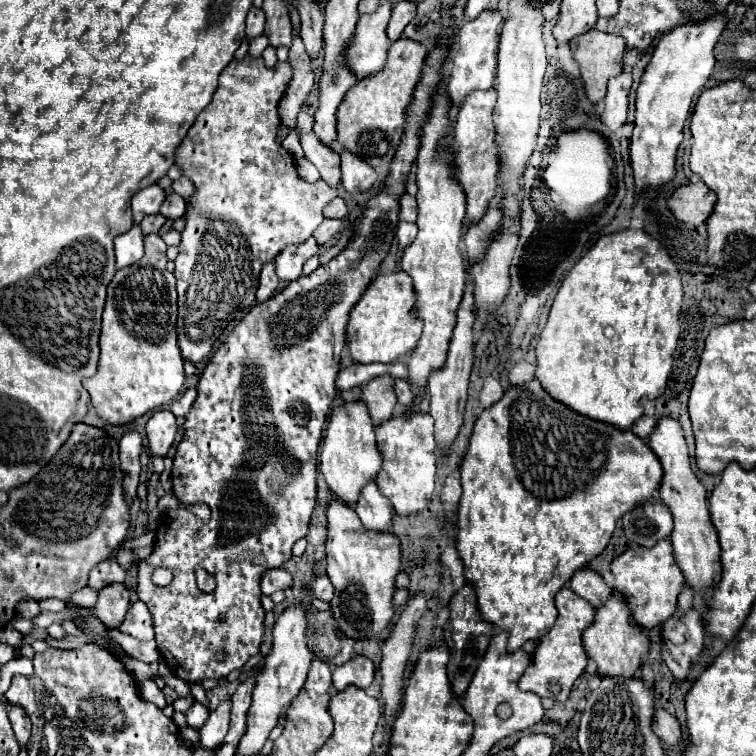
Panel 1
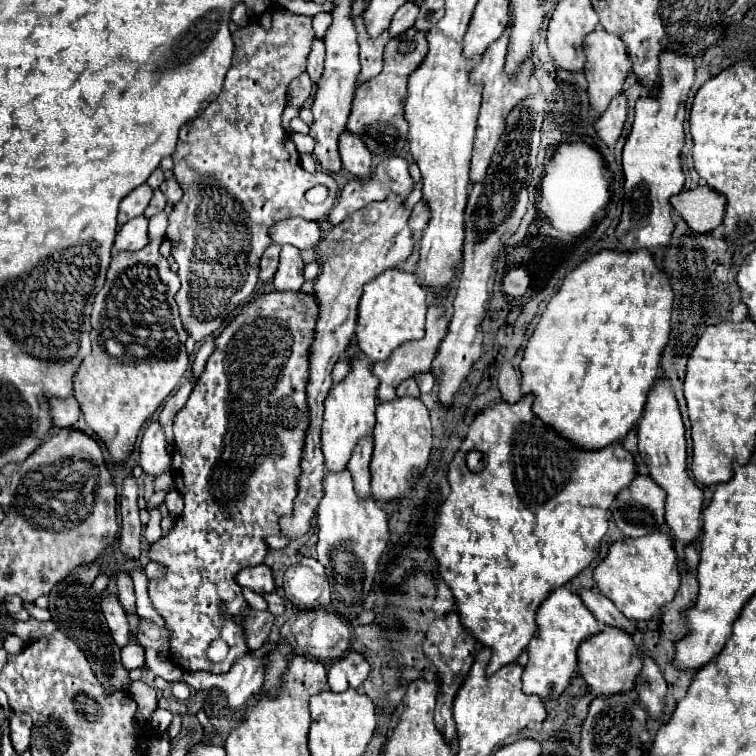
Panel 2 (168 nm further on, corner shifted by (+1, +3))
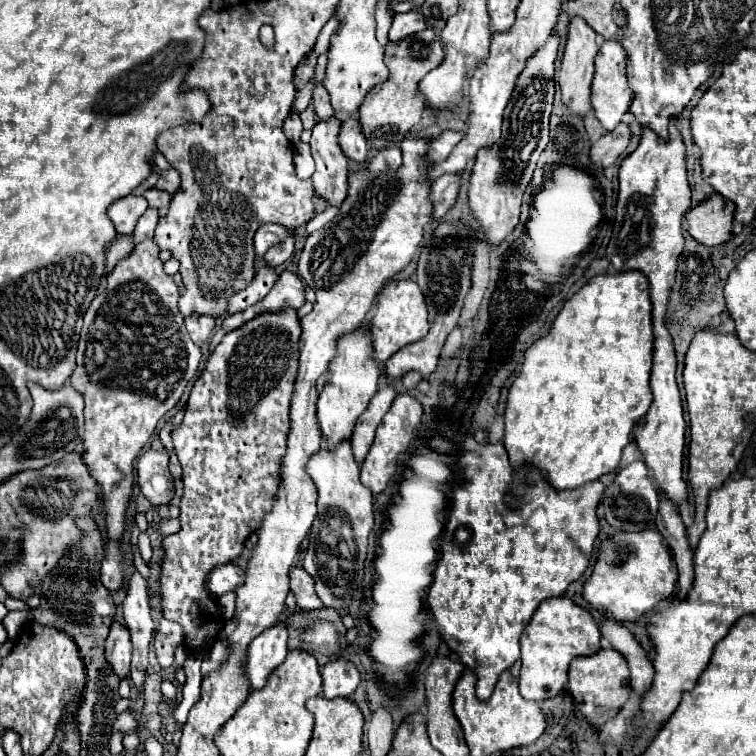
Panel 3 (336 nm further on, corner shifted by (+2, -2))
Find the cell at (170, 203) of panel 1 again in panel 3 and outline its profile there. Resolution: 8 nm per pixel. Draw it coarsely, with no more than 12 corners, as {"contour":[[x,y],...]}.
{"contour":[[174,168],[160,172],[156,188],[174,194],[180,174]]}

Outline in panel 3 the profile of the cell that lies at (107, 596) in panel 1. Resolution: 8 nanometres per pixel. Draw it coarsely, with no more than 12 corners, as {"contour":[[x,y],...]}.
{"contour":[[114,622],[104,654],[114,674],[130,674],[130,634]]}

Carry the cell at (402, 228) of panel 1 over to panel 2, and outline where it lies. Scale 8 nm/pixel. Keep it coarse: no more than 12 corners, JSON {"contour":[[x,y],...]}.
{"contour":[[417,203],[409,217],[415,241],[421,237],[429,213],[425,203]]}

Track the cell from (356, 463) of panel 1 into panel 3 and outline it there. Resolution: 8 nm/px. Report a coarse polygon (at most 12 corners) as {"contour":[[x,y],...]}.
{"contour":[[366,328],[342,334],[318,398],[328,448],[352,436],[382,374]]}

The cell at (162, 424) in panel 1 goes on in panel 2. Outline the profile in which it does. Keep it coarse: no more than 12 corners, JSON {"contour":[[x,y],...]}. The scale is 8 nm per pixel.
{"contour":[[159,421],[143,433],[139,465],[149,475],[169,471]]}

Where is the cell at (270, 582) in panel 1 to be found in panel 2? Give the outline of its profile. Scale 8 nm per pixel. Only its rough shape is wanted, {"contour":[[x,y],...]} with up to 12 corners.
{"contour":[[265,563],[241,569],[237,583],[255,593],[275,591]]}

